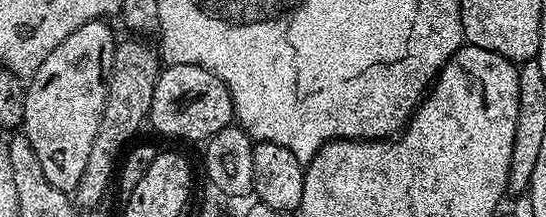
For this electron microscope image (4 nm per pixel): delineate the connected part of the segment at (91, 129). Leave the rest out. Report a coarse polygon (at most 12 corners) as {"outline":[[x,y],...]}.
{"outline":[[91,19],[26,83],[46,181],[82,181],[118,35]]}

